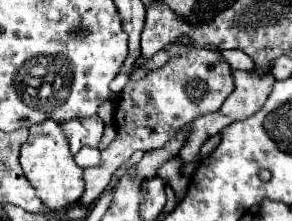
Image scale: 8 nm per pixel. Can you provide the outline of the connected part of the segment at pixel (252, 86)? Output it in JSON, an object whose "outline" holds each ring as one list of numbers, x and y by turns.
{"outline":[[233,71,233,75,235,75,235,91,233,91,233,95,229,95,229,99,221,105,219,111,215,111,211,115,205,115,205,117,201,117,201,119,195,121,195,129,189,135,185,147,183,147,181,155,179,155,185,163,199,161,199,149,201,149,201,143,205,143,205,139,209,139,211,135,219,133,223,127,227,127,227,125,231,125,235,121,243,121,249,115,255,115,263,107,265,99,269,97,269,93,273,89,273,83,275,83,275,77,271,73,253,75,253,73,247,73,247,71]]}

